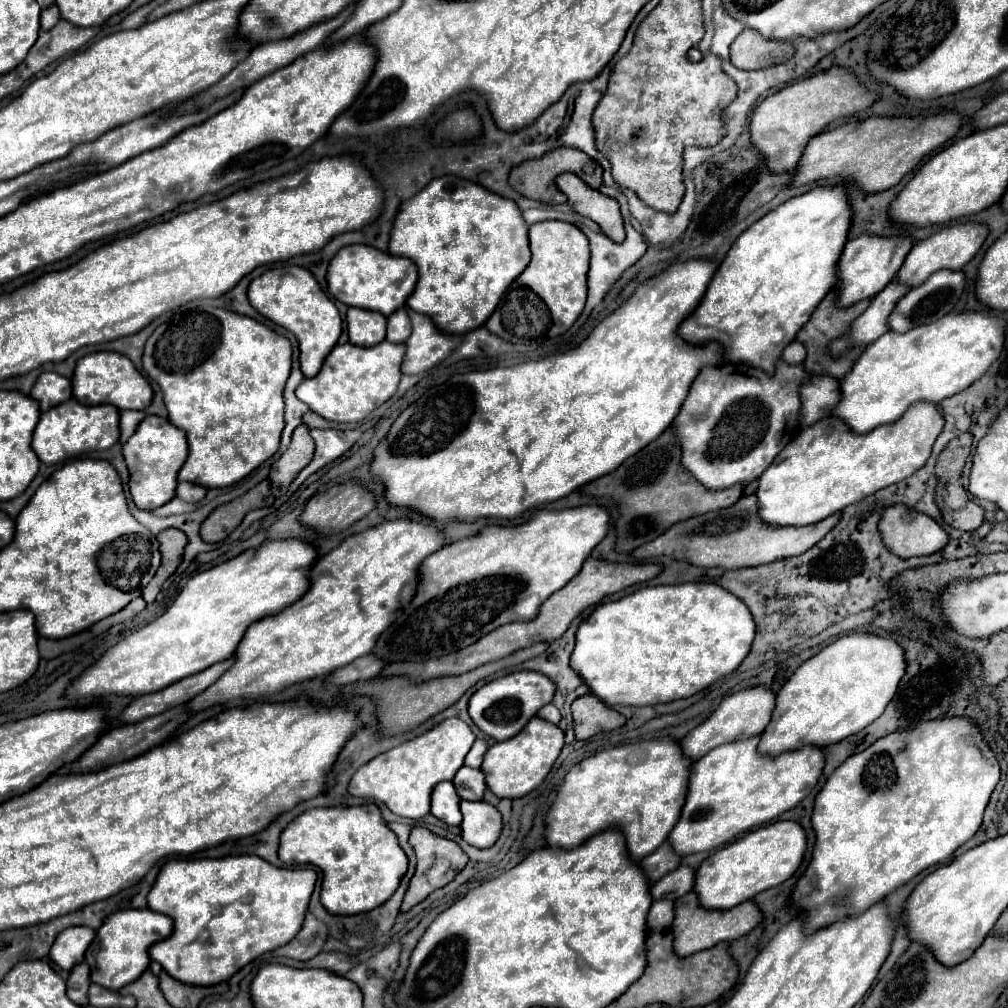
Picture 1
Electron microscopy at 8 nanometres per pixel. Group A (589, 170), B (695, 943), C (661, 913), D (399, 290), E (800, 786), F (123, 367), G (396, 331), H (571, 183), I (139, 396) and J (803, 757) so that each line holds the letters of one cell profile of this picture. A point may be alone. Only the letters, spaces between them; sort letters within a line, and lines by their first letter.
A
B
C
D
E J
F I
G
H

